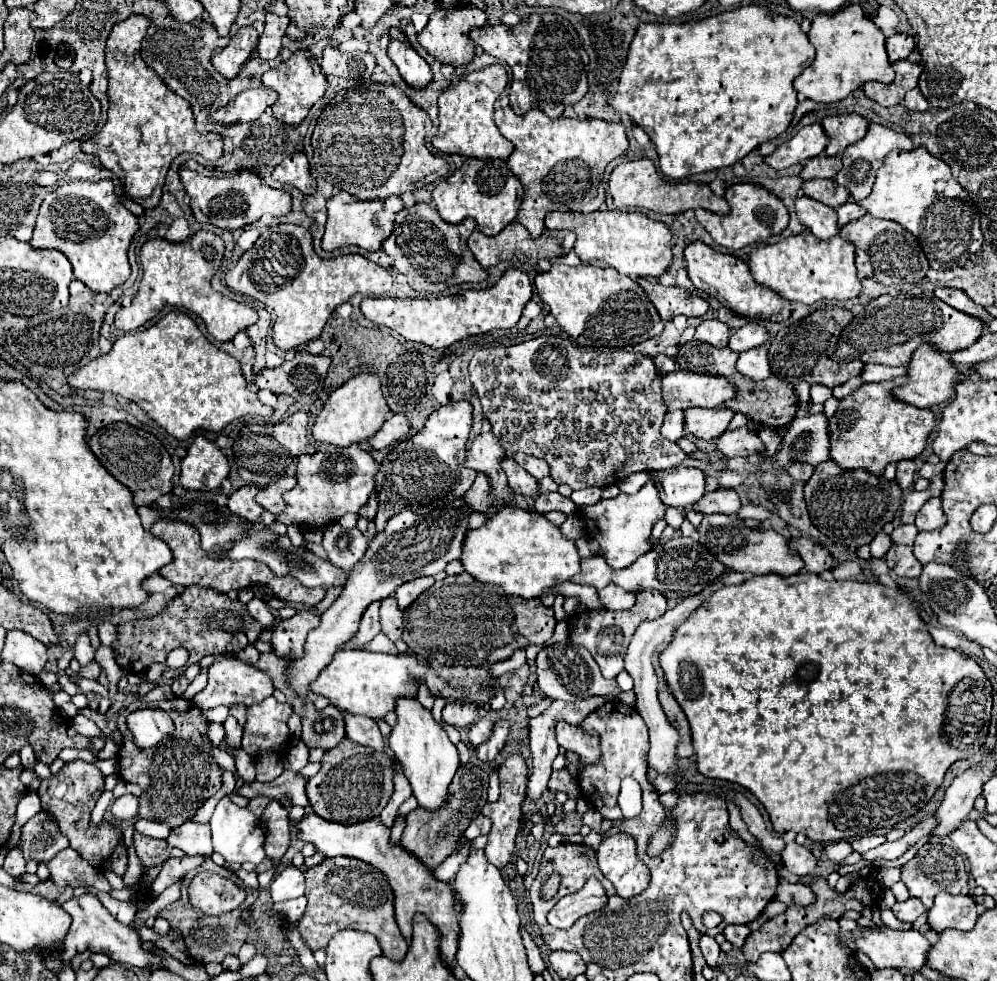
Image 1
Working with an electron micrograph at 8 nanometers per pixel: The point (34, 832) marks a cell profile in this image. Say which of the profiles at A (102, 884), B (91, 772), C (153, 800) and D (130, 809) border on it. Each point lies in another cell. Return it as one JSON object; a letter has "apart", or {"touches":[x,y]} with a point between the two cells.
{"A":{"touches":[56,853]},"B":{"touches":[61,831]},"C":"apart","D":"apart"}

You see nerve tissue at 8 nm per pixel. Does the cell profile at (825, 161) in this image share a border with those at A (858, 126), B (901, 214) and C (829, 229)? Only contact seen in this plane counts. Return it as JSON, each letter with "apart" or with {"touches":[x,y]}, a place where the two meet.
{"A":{"touches":[832,155]},"B":"apart","C":"apart"}

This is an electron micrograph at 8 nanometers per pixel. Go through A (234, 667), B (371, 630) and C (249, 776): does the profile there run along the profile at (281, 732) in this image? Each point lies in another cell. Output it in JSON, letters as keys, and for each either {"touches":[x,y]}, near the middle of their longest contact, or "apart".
{"A":{"touches":[260,701]},"B":"apart","C":{"touches":[247,753]}}

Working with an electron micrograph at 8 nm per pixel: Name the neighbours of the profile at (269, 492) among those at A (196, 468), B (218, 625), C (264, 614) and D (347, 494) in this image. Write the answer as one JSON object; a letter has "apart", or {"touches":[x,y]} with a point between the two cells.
{"A":"apart","B":"apart","C":"apart","D":{"touches":[284,497]}}

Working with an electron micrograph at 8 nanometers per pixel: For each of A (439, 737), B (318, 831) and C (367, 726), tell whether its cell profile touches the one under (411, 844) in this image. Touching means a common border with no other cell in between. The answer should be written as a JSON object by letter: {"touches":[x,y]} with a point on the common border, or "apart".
{"A":{"touches":[446,795]},"B":{"touches":[415,855]},"C":"apart"}

